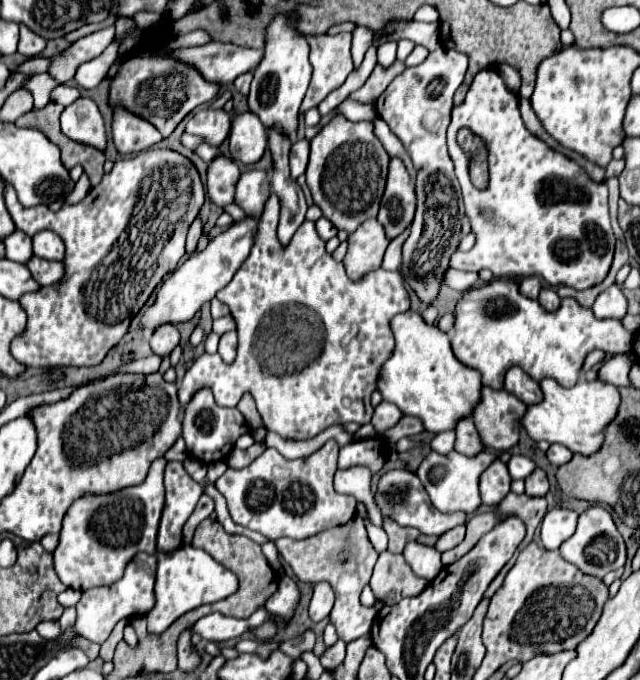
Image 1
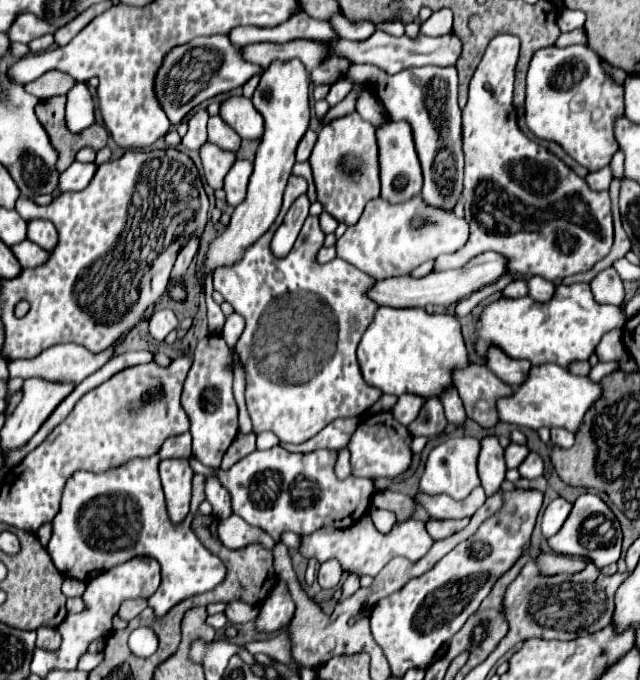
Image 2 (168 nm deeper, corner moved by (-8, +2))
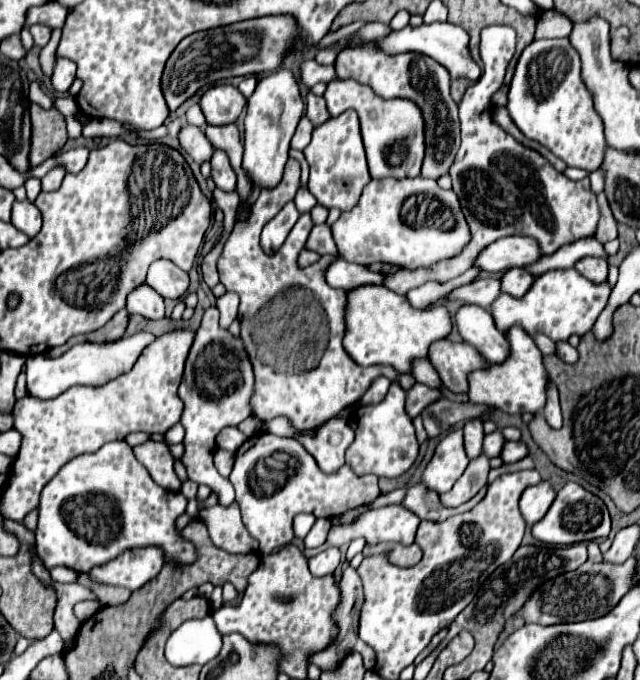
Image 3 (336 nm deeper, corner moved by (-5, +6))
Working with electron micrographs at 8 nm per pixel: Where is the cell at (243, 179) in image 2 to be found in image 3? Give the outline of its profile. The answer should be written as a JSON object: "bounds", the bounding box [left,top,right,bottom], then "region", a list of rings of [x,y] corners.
{"bounds":[210,149,234,191],"region":[[[214,149],[210,165],[212,165],[212,179],[216,187],[220,187],[222,191],[234,191],[234,169],[230,169],[230,161],[226,153]]]}

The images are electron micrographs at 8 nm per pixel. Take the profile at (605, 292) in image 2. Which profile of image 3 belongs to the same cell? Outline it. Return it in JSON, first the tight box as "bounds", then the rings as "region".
{"bounds":[574,257,608,281],"region":[[[582,257],[576,261],[574,269],[590,281],[606,281],[608,277],[608,263],[602,257]]]}

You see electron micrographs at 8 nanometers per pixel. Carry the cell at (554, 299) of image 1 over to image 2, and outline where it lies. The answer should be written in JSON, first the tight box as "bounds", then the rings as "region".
{"bounds":[529,277,557,303],"region":[[[531,277],[529,279],[529,295],[539,303],[549,301],[555,295],[555,289],[557,289],[555,283],[545,281],[543,277]]]}

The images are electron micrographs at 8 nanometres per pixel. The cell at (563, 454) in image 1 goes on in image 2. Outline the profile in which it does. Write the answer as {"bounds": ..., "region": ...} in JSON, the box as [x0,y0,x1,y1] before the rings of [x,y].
{"bounds":[551,429,575,449],"region":[[[551,429],[551,445],[569,449],[575,443],[575,435],[573,433],[565,433],[565,429]]]}

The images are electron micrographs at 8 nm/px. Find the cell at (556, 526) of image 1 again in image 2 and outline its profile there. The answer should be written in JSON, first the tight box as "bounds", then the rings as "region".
{"bounds":[541,497,573,539],"region":[[[557,497],[555,501],[551,501],[545,509],[545,515],[543,515],[543,523],[541,523],[541,529],[543,529],[543,535],[549,539],[553,535],[559,533],[559,529],[563,527],[563,523],[567,521],[569,513],[571,513],[573,505],[563,499],[563,497]]]}

